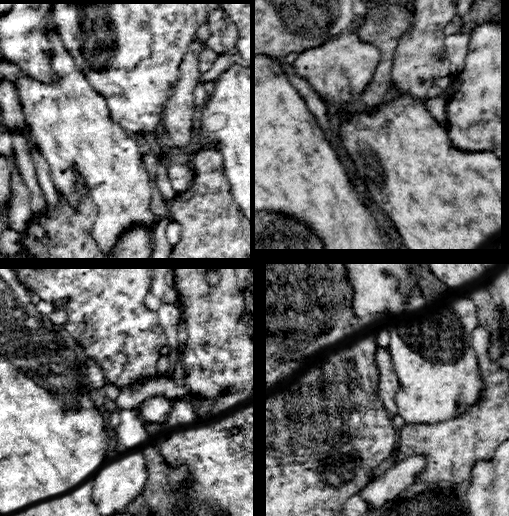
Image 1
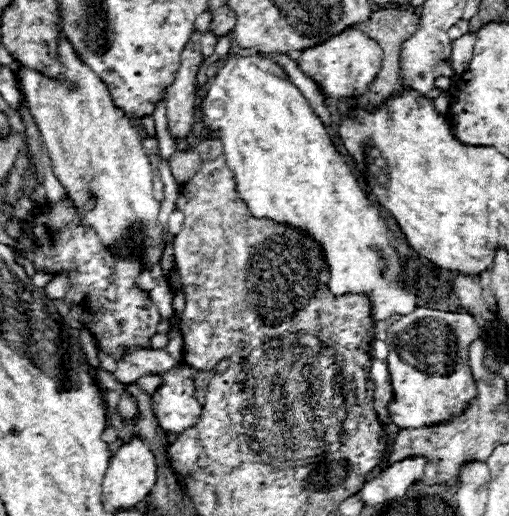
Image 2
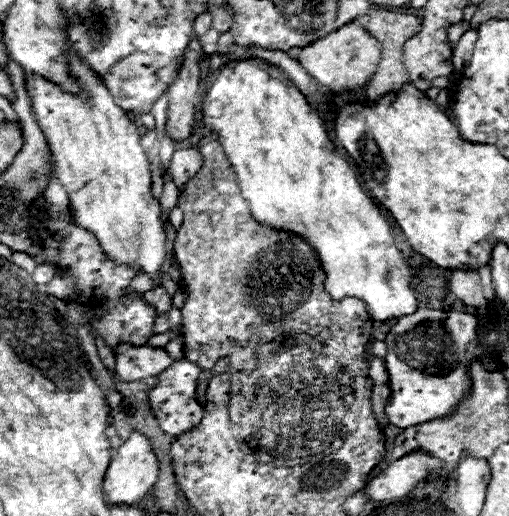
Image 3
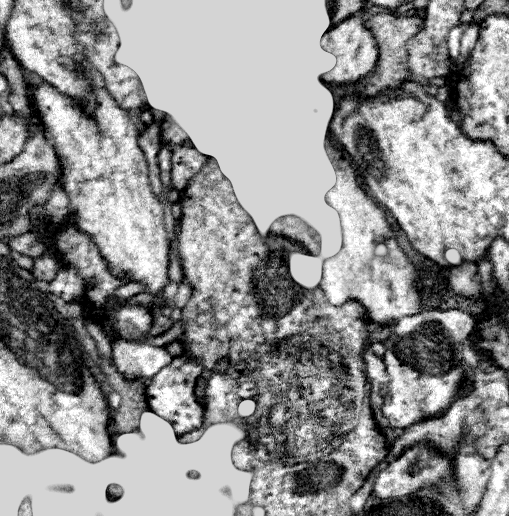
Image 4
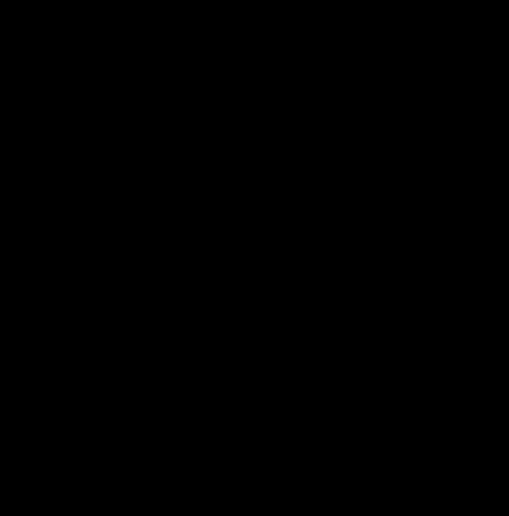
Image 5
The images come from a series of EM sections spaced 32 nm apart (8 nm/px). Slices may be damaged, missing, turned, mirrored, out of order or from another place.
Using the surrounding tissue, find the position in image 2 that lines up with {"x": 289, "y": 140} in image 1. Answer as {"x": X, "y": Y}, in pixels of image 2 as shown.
{"x": 294, "y": 142}

